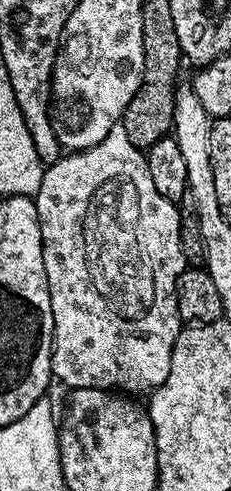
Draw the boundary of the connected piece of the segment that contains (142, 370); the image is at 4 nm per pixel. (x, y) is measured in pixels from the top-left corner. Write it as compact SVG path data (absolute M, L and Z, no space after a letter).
M117 123L114 127L110 127L110 131L106 131L106 139L102 139L102 143L98 143L89 149L81 149L79 151L69 152L67 155L61 156L59 161L47 166L42 175L42 187L38 187L35 195L36 210L38 211L38 223L42 231L42 259L46 263L46 279L50 287L50 307L54 311L54 335L52 336L52 375L57 382L68 385L69 390L73 389L106 389L109 391L123 391L128 395L140 395L136 393L151 394L152 390L157 389L162 383L166 383L166 375L170 375L170 355L174 351L174 343L178 339L182 328L182 322L178 315L178 303L176 302L176 284L178 279L185 271L186 262L182 255L182 243L180 242L180 211L177 202L166 199L162 195L158 195L158 187L154 187L154 179L150 179L150 167L148 166L148 158L138 147L134 147L134 143L130 143L130 138L126 136L126 127L123 123Z

